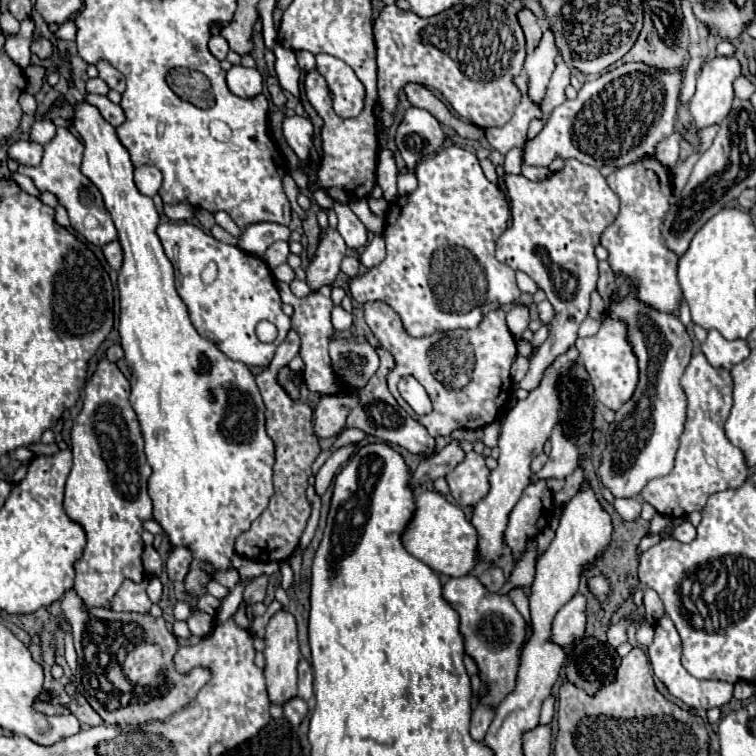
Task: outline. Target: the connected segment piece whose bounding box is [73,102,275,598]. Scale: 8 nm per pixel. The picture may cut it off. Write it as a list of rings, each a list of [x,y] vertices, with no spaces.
[[[79,102],[75,106],[75,116],[73,116],[73,126],[75,130],[79,132],[81,140],[83,140],[83,146],[85,146],[85,154],[83,154],[83,164],[81,164],[81,172],[99,188],[99,192],[103,194],[103,200],[105,200],[105,206],[115,222],[115,228],[119,232],[119,242],[123,246],[123,268],[119,272],[119,280],[117,280],[117,286],[119,286],[119,298],[121,298],[121,322],[119,322],[119,334],[121,334],[121,346],[125,350],[125,360],[129,362],[129,368],[131,368],[131,406],[133,410],[137,412],[139,416],[139,424],[141,424],[141,432],[143,432],[143,438],[145,438],[145,454],[147,454],[147,462],[149,466],[153,468],[153,474],[149,476],[149,482],[147,482],[147,490],[149,490],[149,496],[153,500],[153,518],[155,522],[159,522],[159,526],[165,530],[167,538],[169,538],[169,544],[171,548],[187,548],[193,556],[191,564],[189,564],[189,572],[183,580],[185,584],[185,590],[187,594],[195,596],[195,598],[201,598],[207,594],[205,586],[207,582],[213,580],[213,572],[205,570],[207,564],[215,566],[215,570],[219,572],[227,572],[231,568],[231,556],[235,554],[235,540],[251,526],[251,522],[267,508],[269,504],[269,498],[273,496],[273,464],[275,464],[275,442],[271,440],[271,436],[267,434],[267,418],[265,418],[265,404],[263,404],[263,398],[261,398],[261,392],[255,384],[255,376],[251,374],[249,366],[241,364],[241,362],[235,362],[235,360],[229,360],[211,340],[205,340],[197,334],[197,330],[193,328],[191,320],[189,320],[189,314],[187,314],[187,308],[183,304],[183,300],[179,298],[177,290],[175,290],[175,274],[173,274],[173,266],[169,262],[169,258],[165,256],[163,252],[163,246],[159,242],[159,236],[155,234],[155,228],[157,228],[157,208],[153,204],[153,200],[149,196],[143,196],[135,182],[133,182],[133,164],[131,164],[131,158],[129,158],[129,152],[125,150],[125,146],[121,144],[121,140],[117,138],[117,132],[111,124],[107,124],[107,120],[101,116],[101,112],[89,104],[89,102]]]

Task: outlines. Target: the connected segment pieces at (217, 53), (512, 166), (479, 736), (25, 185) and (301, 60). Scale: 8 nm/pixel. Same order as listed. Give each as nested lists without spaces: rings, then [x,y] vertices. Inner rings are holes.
[[[215,34],[215,36],[211,36],[211,40],[209,40],[209,50],[211,50],[211,54],[213,54],[217,60],[225,60],[225,56],[227,56],[227,52],[229,52],[229,44],[227,44],[227,40],[225,40],[221,34]]]
[[[513,148],[505,154],[505,164],[503,164],[505,174],[521,174],[521,148]]]
[[[481,704],[477,706],[477,710],[473,712],[473,718],[471,718],[471,736],[473,736],[473,740],[477,740],[477,742],[483,740],[483,736],[487,734],[487,728],[493,722],[493,716],[495,716],[495,712],[489,706],[481,706]]]
[[[15,172],[15,174],[11,174],[11,178],[13,178],[13,180],[19,184],[19,188],[25,190],[27,194],[31,194],[31,196],[39,196],[39,194],[41,194],[29,176],[23,176],[23,174],[17,174],[17,172]]]
[[[297,52],[297,64],[301,70],[309,72],[309,70],[315,70],[317,64],[315,64],[315,56],[311,52]]]

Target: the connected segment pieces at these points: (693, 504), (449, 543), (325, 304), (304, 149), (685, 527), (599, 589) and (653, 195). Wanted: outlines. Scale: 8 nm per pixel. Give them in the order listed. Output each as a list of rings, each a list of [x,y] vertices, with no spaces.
[[[703,354],[691,358],[683,378],[687,394],[687,422],[679,440],[675,468],[663,478],[653,478],[643,488],[641,496],[659,514],[681,518],[691,512],[701,512],[707,498],[719,490],[739,488],[747,476],[749,466],[741,448],[733,446],[725,434],[725,420],[733,406],[733,378],[725,368],[713,368]]]
[[[423,492],[415,500],[415,504],[417,504],[415,516],[403,536],[405,548],[435,572],[441,572],[445,576],[469,574],[479,560],[479,552],[477,552],[479,534],[473,528],[473,524],[467,520],[465,512],[459,506],[445,500],[439,492]]]
[[[277,282],[281,300],[285,304],[291,304],[295,308],[293,314],[293,328],[299,332],[301,336],[301,358],[305,360],[305,370],[303,370],[303,380],[307,384],[309,390],[315,390],[319,394],[337,394],[343,390],[343,384],[339,384],[339,378],[331,372],[331,362],[329,362],[329,352],[327,352],[327,344],[331,340],[331,310],[333,310],[333,300],[331,300],[331,286],[321,286],[319,290],[311,292],[307,298],[295,298],[293,292],[289,290],[289,284],[285,282]]]
[[[287,116],[283,120],[283,134],[289,142],[289,146],[295,150],[295,154],[301,158],[301,162],[309,160],[309,148],[313,144],[313,124],[305,116]]]
[[[683,520],[677,528],[673,528],[673,534],[671,536],[675,540],[679,540],[679,542],[691,542],[691,540],[695,540],[695,534],[697,534],[695,528],[687,520]]]
[[[597,576],[597,578],[591,578],[589,580],[589,588],[591,592],[599,598],[599,600],[605,600],[607,592],[609,592],[609,582],[603,578],[603,576]]]
[[[645,158],[625,170],[617,168],[611,176],[607,176],[607,184],[621,200],[621,212],[617,220],[601,236],[601,246],[609,252],[607,262],[615,274],[629,276],[631,284],[637,286],[635,294],[639,300],[661,312],[675,314],[681,302],[681,288],[677,282],[679,258],[667,250],[661,240],[661,224],[665,212],[669,210],[671,198],[669,170],[655,158]]]

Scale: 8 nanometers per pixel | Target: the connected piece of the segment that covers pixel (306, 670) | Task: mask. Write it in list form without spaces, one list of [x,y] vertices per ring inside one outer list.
[[[307,660],[299,662],[299,692],[297,692],[297,696],[303,700],[309,700],[313,696],[313,672],[311,672],[311,666]]]

